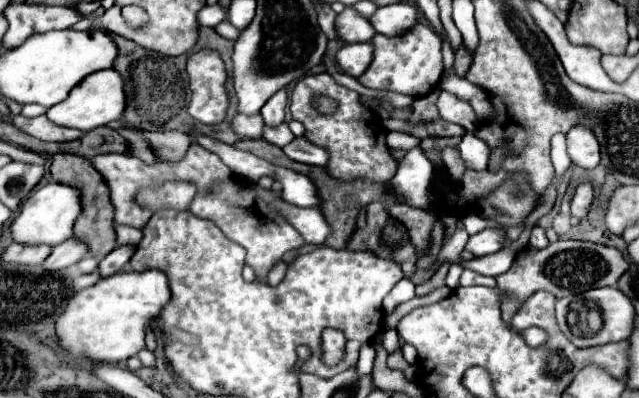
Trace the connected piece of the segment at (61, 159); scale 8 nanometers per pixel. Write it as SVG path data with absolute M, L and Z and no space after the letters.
M54 154L52 158L52 180L68 182L72 186L80 186L84 190L84 214L80 216L80 222L76 222L74 236L82 238L90 246L90 254L98 260L104 258L104 254L112 252L116 248L116 230L114 230L114 206L110 202L110 188L102 174L92 166L88 158L76 156L76 154Z

